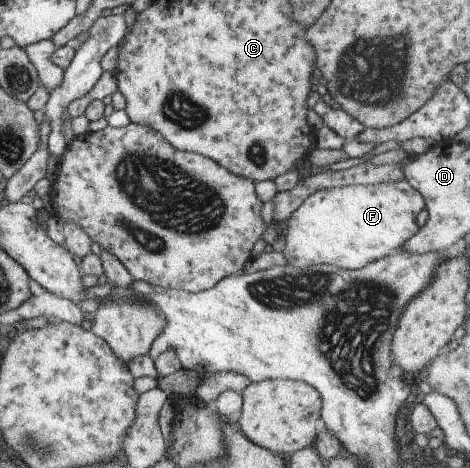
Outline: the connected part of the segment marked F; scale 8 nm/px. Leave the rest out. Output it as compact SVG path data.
M405 179L381 185L317 189L286 219L283 259L287 265L299 269L315 265L361 269L399 250L407 239L415 236L420 229L416 216L423 207L423 197Z

